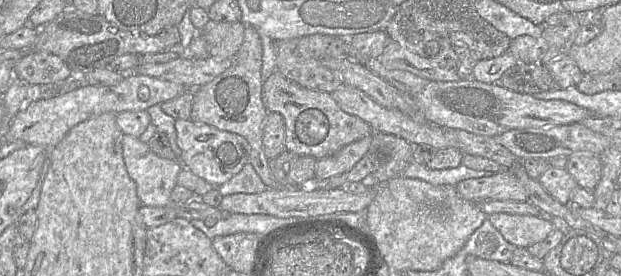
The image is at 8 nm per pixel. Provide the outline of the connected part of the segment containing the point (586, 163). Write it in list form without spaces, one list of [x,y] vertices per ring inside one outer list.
[[[573,154],[567,158],[566,170],[580,188],[594,191],[602,175],[602,163],[594,154]]]

